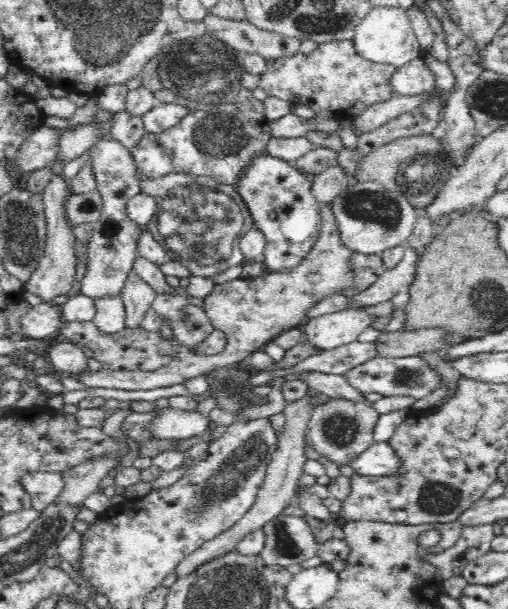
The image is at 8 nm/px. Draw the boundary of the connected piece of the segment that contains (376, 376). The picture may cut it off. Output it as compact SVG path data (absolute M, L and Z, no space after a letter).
M421 355L402 358L373 357L350 369L345 376L348 383L361 393L379 393L381 396L389 397L413 397L416 401L439 390L442 387L440 382L443 380L442 374L426 363Z

